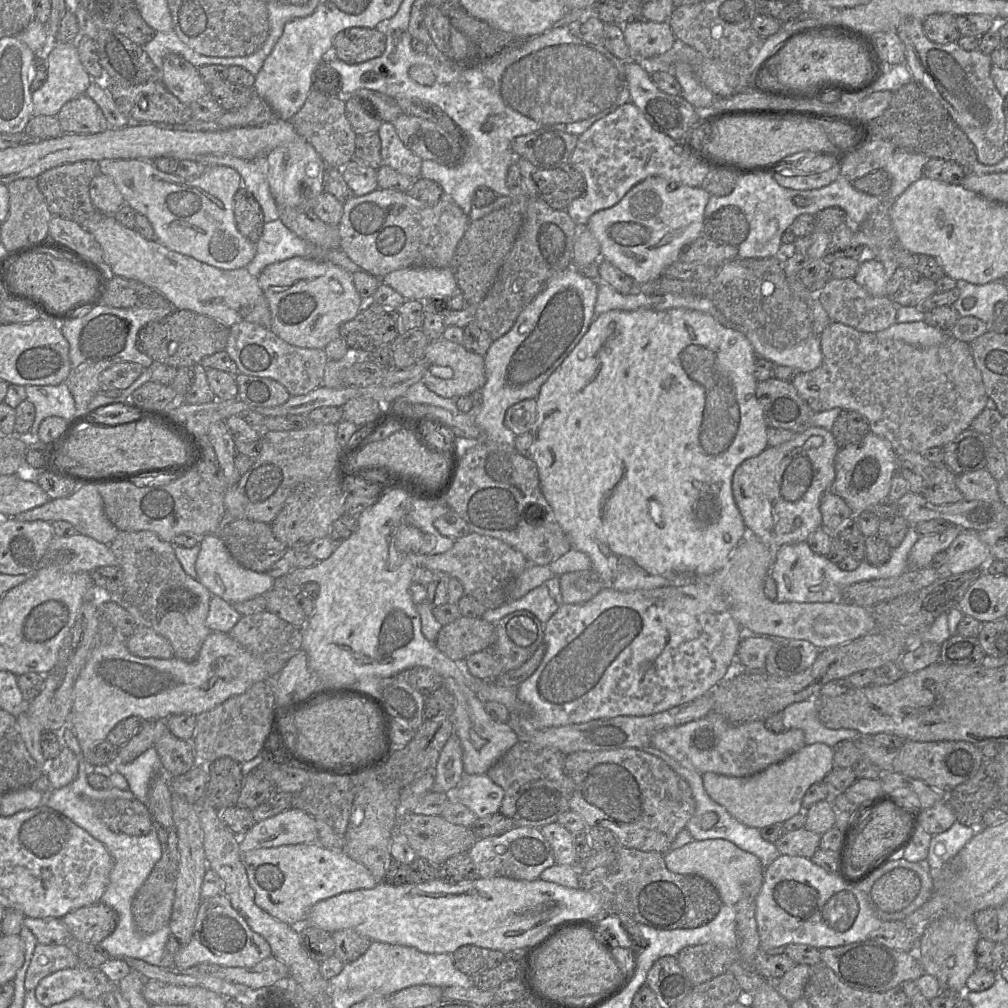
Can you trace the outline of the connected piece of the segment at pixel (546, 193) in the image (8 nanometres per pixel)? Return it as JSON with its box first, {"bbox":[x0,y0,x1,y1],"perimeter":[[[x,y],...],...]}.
{"bbox":[533,164,586,210],"perimeter":[[[571,164],[554,169],[537,169],[533,179],[538,187],[538,197],[550,207],[566,210],[572,201],[586,191],[584,175]]]}

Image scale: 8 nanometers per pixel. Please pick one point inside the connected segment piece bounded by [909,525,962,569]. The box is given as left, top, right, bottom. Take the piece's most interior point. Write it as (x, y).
(925, 548)

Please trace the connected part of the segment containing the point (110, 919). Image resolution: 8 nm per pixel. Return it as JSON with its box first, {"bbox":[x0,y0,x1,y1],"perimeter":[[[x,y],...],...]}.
{"bbox":[62,901,118,944],"perimeter":[[[101,901],[68,913],[62,918],[70,931],[74,944],[99,944],[114,932],[118,914]]]}

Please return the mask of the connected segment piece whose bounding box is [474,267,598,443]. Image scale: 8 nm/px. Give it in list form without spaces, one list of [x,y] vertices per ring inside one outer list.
[[[569,267],[550,279],[545,288],[522,310],[512,328],[493,341],[484,356],[486,382],[481,389],[482,406],[474,413],[475,422],[483,433],[484,441],[512,443],[512,432],[504,424],[507,409],[523,400],[537,397],[541,386],[587,332],[595,318],[597,295],[597,281],[580,273],[577,267]]]

